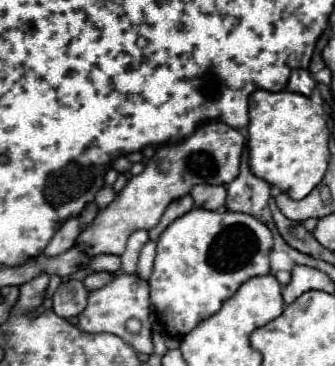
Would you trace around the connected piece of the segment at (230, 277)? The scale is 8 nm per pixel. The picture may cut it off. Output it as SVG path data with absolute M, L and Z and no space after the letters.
M192 208L186 216L174 220L158 240L158 252L154 260L154 270L150 276L150 302L158 314L168 336L186 336L194 330L202 320L210 318L222 302L230 298L240 284L248 278L270 274L268 254L272 248L272 232L266 224L256 220L244 212L230 212L230 210L204 210Z

